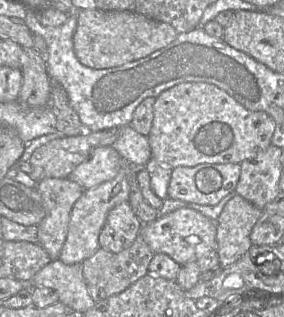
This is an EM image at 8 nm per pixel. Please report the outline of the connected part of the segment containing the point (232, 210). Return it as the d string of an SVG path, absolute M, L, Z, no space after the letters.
M235 193L216 221L217 252L221 268L241 258L252 246L250 234L263 210Z

